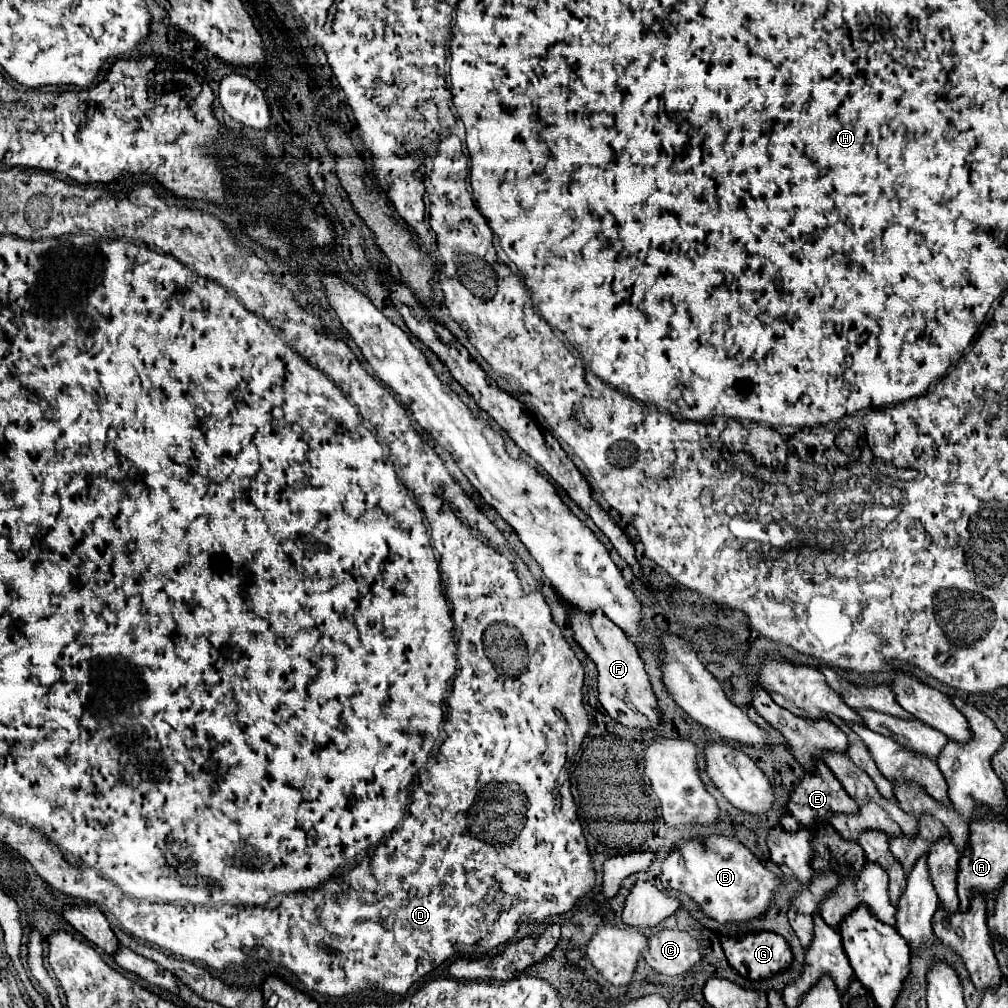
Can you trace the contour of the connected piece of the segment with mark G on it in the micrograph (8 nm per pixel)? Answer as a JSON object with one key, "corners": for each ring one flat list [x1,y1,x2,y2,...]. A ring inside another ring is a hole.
{"corners":[[772,932,748,934,738,940,722,938,722,948,730,966,752,982,766,980,788,970,794,960,788,942]]}

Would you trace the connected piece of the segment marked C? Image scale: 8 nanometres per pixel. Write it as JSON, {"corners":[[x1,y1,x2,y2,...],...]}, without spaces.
{"corners":[[658,930,654,936,650,936,650,948,644,952,644,960,648,966,652,966,662,976,684,976,692,968,696,968,702,962,702,956,698,952,698,942,682,930]]}

